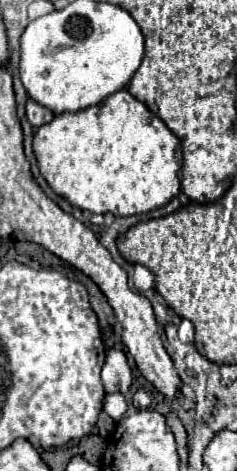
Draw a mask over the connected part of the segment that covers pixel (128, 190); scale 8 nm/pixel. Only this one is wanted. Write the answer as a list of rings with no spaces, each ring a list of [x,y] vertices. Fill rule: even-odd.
[[[127,90],[81,112],[55,116],[35,132],[33,154],[51,190],[91,214],[145,214],[165,206],[181,190],[181,140]]]

